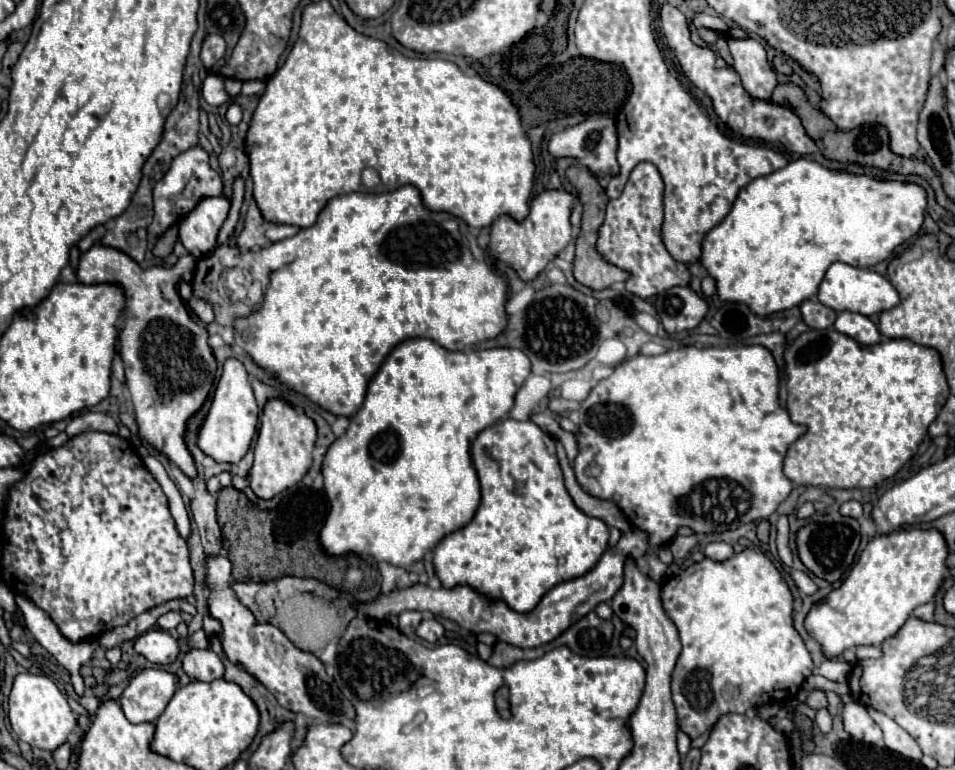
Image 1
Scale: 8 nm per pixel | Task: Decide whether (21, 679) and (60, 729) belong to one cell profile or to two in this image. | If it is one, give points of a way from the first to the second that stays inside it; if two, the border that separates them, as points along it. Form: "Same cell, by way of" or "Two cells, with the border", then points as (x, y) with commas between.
Same cell, by way of (46, 700), (58, 728)

